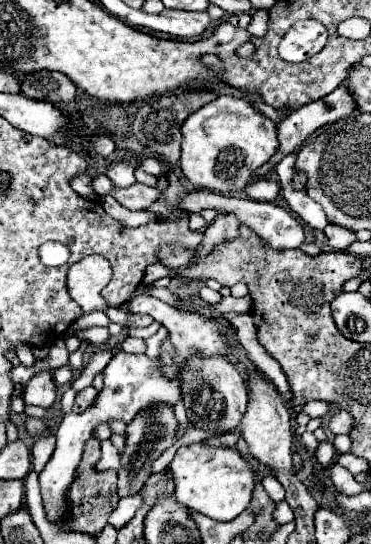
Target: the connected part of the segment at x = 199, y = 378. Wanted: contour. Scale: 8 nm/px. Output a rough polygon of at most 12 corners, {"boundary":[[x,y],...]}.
{"boundary":[[221,356],[191,358],[183,404],[195,428],[241,426],[249,390]]}

